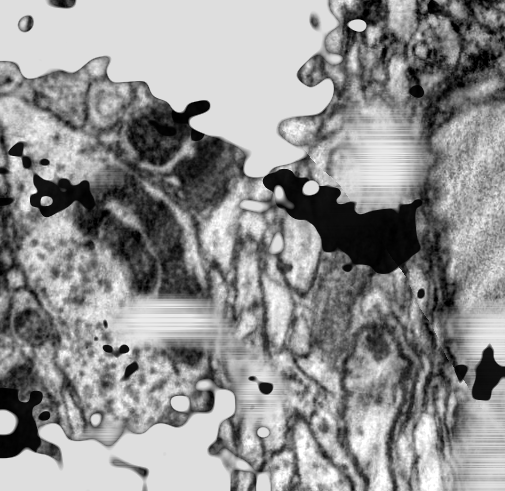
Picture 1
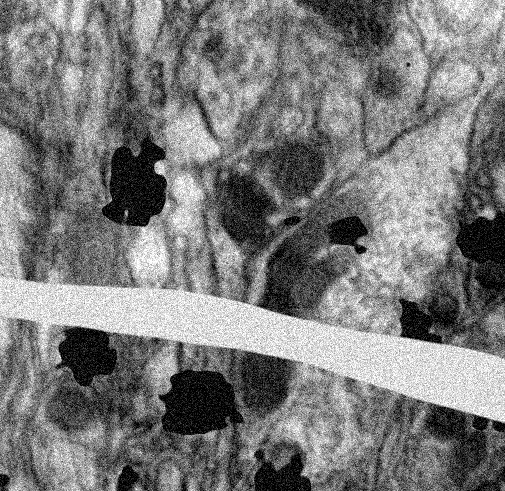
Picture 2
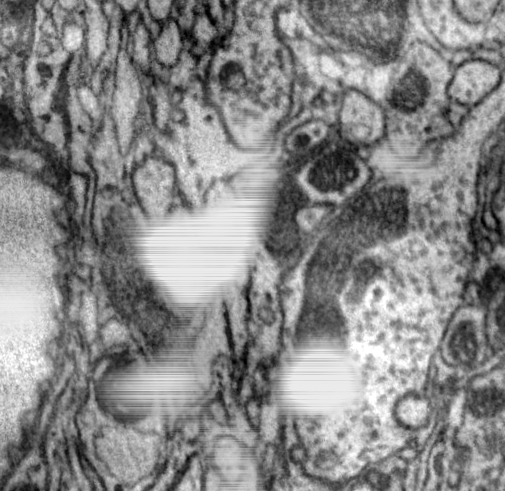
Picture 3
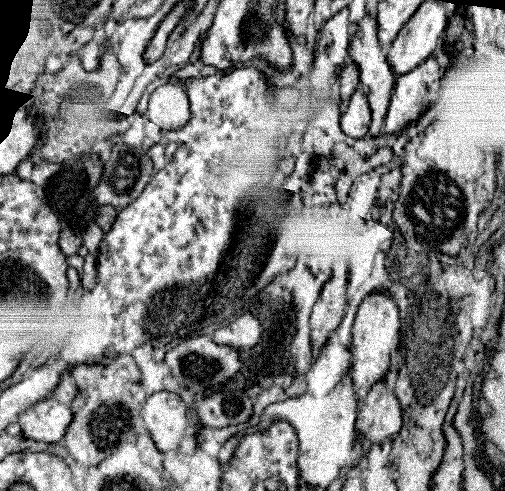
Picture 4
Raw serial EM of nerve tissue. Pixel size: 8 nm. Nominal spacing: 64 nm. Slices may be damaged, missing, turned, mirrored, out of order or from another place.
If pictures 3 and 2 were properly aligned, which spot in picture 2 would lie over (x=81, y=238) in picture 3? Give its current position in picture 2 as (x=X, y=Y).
(x=46, y=217)

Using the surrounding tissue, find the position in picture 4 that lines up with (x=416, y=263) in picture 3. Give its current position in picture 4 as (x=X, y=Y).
(x=153, y=256)

